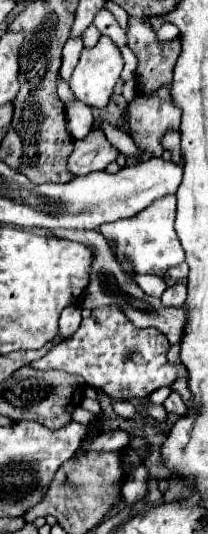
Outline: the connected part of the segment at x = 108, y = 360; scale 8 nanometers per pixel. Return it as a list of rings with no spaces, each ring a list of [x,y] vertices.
[[[99,307],[93,309],[91,317],[81,321],[79,331],[67,339],[57,343],[43,359],[31,363],[37,369],[49,371],[49,369],[61,369],[73,375],[81,375],[89,387],[101,389],[113,399],[147,399],[155,389],[175,383],[179,377],[187,377],[187,369],[183,365],[171,365],[167,361],[169,341],[167,337],[157,329],[137,329],[121,311],[121,307]]]

